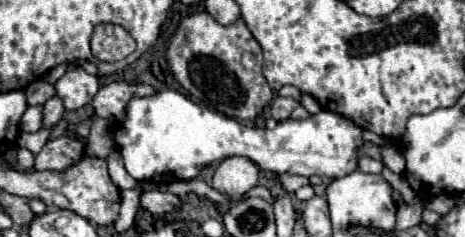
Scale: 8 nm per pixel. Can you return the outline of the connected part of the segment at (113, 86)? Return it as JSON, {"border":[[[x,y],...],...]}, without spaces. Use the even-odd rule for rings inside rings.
{"border":[[[111,81],[109,85],[103,85],[95,99],[93,109],[99,117],[109,121],[121,121],[121,113],[125,113],[125,105],[131,97],[145,97],[149,93],[155,93],[151,85],[135,85],[129,81]]]}

